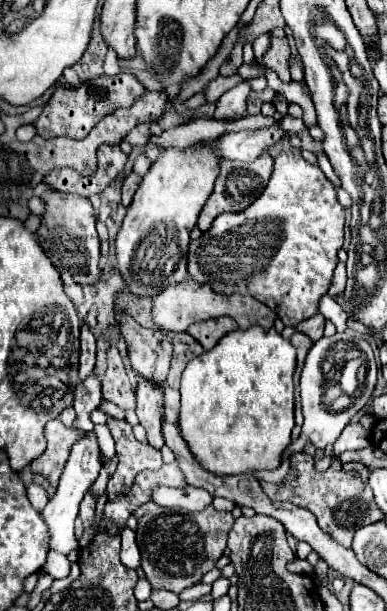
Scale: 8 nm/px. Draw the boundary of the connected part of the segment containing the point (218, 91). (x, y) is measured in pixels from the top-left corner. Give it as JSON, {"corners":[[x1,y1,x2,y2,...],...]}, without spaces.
{"corners":[[216,76,206,88,204,88,204,96,208,104,214,104,226,90,230,90,232,86,236,86,238,82,242,82,240,76]]}

